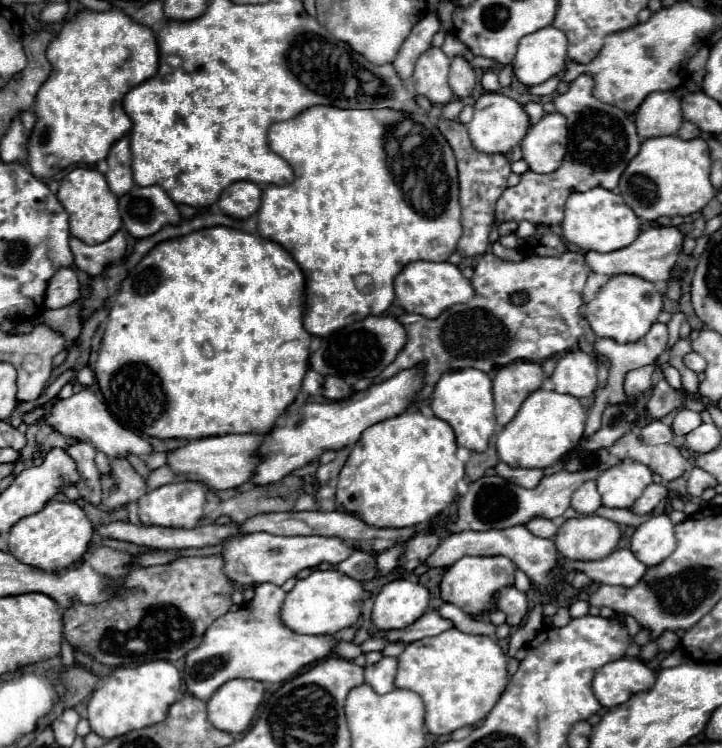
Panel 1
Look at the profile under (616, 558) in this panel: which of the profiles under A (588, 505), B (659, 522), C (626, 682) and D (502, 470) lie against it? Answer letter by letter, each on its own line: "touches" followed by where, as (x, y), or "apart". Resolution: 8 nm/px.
A: apart
B: touches (637, 558)
C: apart
D: apart

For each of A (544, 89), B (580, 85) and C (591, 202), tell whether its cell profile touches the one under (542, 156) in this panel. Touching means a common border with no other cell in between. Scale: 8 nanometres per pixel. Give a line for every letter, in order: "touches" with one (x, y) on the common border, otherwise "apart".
A: apart
B: touches (566, 147)
C: apart

